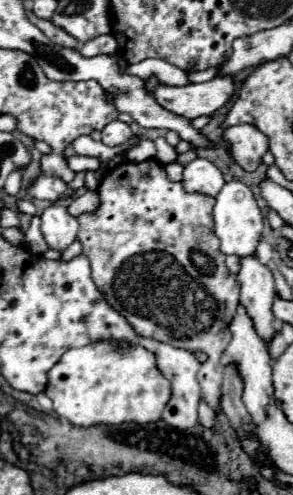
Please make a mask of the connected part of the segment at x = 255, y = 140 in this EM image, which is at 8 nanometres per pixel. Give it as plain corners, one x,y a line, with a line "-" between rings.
248,123
227,128
224,139
230,141
232,157
246,171
254,171
260,165
262,155
268,151
266,135
258,127

